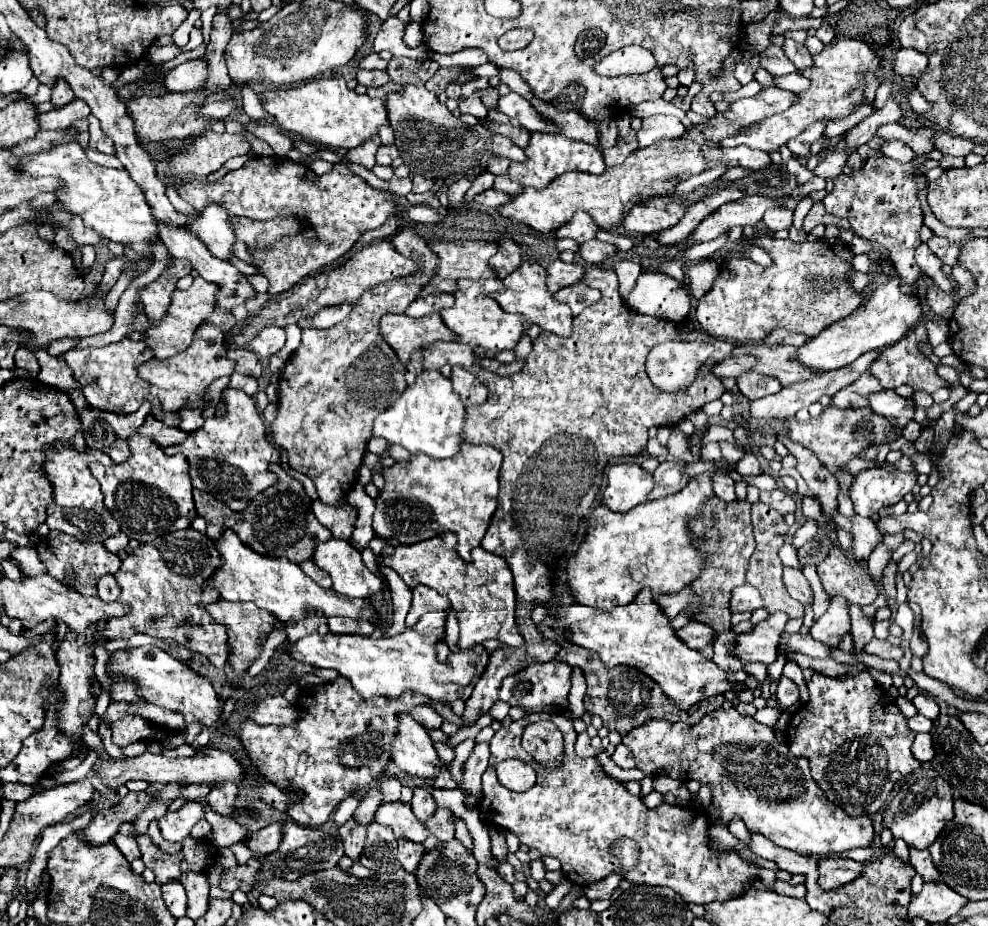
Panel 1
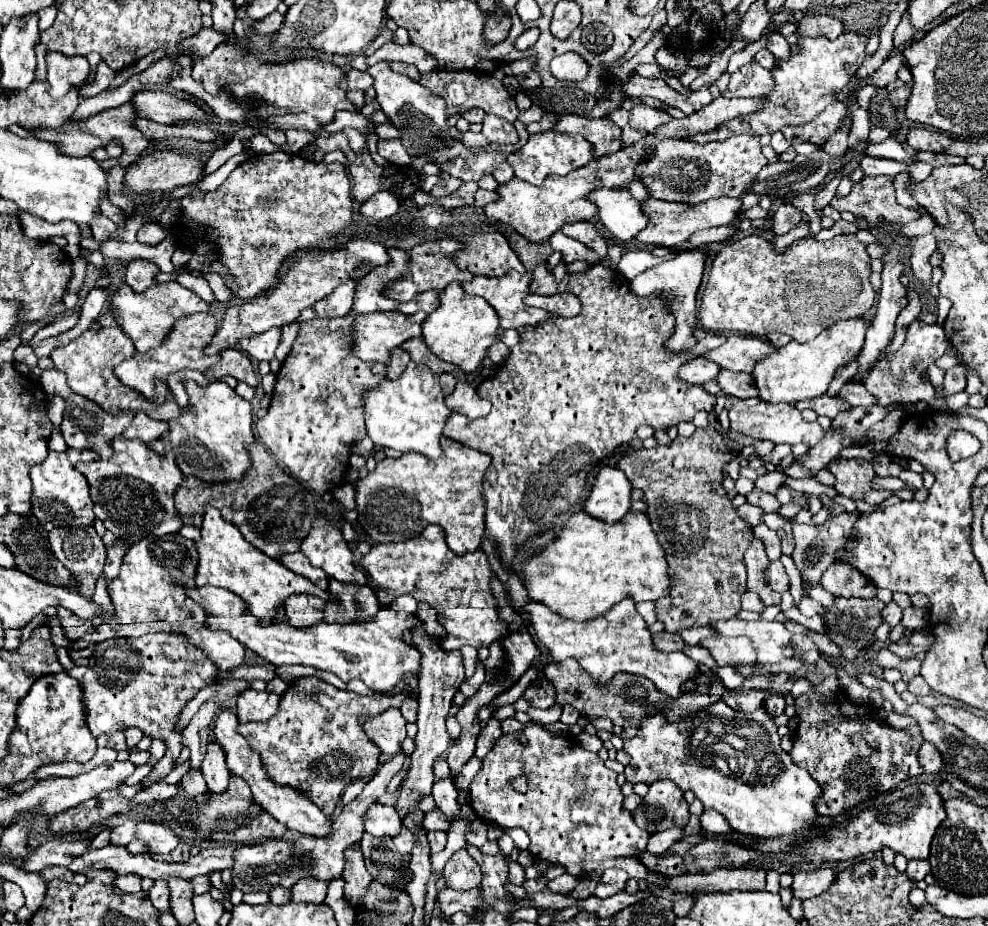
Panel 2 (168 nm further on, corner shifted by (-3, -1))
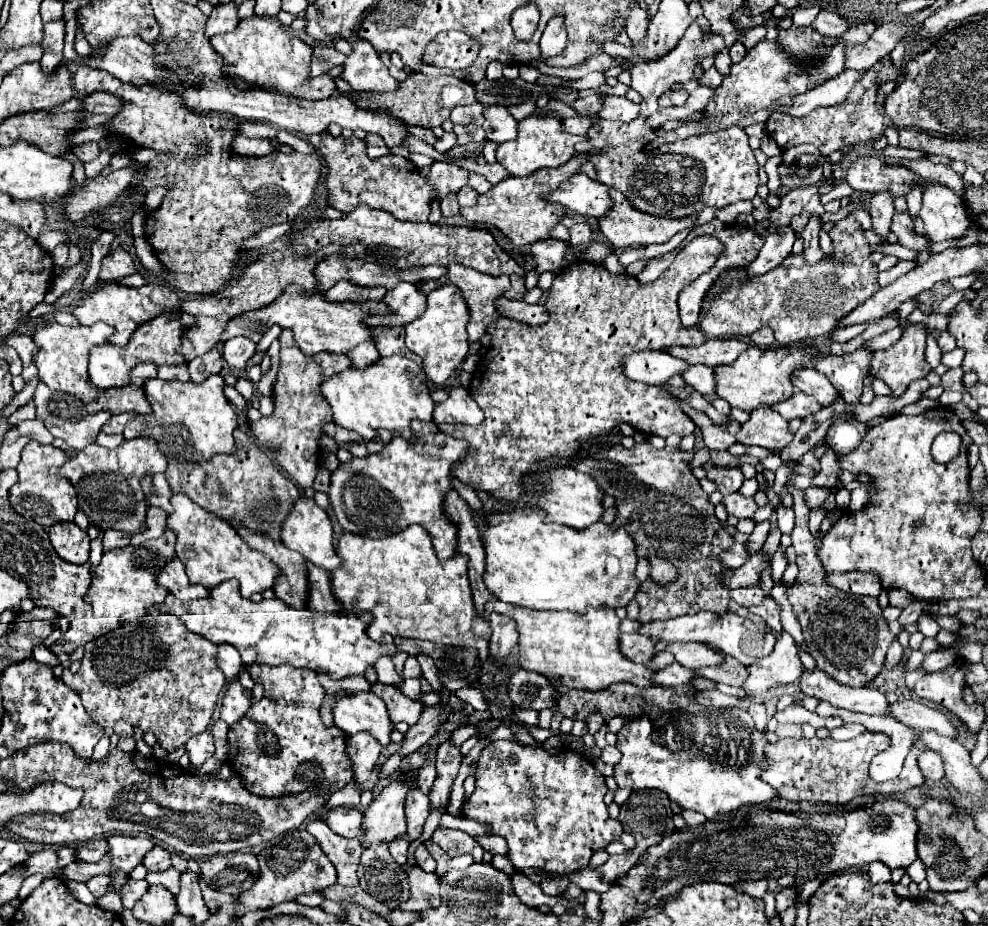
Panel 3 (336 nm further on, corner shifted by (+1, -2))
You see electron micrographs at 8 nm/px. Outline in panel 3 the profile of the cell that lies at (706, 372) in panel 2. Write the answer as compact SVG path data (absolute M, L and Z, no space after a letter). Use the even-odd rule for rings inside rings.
M662 350L636 352L624 358L624 374L628 374L628 378L644 384L654 384L654 386L664 386L668 378L680 374L686 366L688 364L680 362L678 358Z

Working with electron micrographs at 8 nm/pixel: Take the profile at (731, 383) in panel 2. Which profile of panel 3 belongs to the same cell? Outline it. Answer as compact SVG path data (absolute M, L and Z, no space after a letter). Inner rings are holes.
M688 366L680 374L688 386L698 390L702 396L714 396L714 374L708 366Z

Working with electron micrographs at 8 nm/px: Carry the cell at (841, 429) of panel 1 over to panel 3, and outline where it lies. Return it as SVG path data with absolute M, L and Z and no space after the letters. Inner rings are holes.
M760 406L750 412L750 420L742 424L736 440L744 446L762 446L770 450L782 450L794 436L788 432L788 420L772 412L770 406Z

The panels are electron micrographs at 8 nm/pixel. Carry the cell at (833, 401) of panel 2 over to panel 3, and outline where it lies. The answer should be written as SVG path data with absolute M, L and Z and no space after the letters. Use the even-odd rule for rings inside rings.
M794 392L790 400L784 400L784 402L772 406L772 410L776 410L786 420L810 416L810 414L818 412L820 408L822 406L814 398L808 398L808 394L804 394L804 392Z

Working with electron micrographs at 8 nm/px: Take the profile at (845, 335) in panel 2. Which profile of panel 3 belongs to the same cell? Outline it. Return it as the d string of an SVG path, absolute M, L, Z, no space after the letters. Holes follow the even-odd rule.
M750 346L744 354L732 362L732 366L716 366L714 368L714 378L716 378L716 396L726 400L732 408L740 408L746 412L756 410L760 404L772 406L776 402L784 402L786 398L792 396L794 386L790 382L792 370L798 368L810 368L814 366L818 358L818 350L814 348L800 348L800 346L790 346L790 348L758 348Z

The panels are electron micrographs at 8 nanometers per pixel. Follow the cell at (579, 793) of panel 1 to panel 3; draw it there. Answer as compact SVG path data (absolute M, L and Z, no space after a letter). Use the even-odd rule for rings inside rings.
M496 740L482 750L474 778L476 788L464 800L462 814L470 820L490 826L492 834L498 834L506 840L506 856L518 872L534 868L548 874L568 876L588 866L588 860L596 850L602 850L608 842L618 840L622 834L622 824L608 816L608 808L604 804L604 776L598 774L598 770L574 750L566 748L556 756L550 756L542 746L522 746L510 740Z

